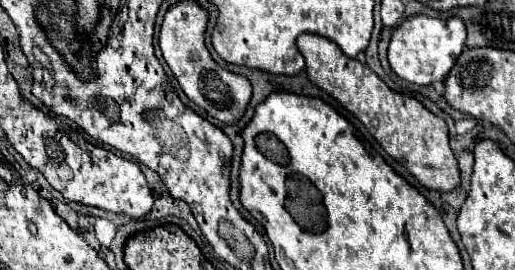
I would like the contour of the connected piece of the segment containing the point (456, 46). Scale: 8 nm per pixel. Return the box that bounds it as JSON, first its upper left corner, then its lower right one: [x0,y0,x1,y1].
[388,16,466,86]

